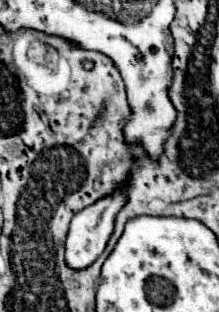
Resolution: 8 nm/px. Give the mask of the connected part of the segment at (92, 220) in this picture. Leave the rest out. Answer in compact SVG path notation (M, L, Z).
M123 191L113 193L105 199L99 199L95 205L79 211L69 227L69 235L67 235L67 245L65 245L65 263L69 269L81 271L87 269L103 251L105 245L113 233L113 223L115 223L115 213L123 207Z

